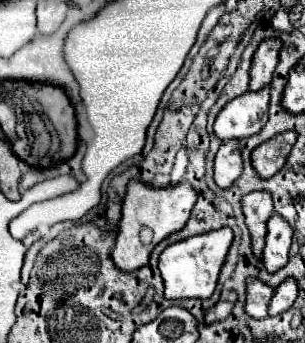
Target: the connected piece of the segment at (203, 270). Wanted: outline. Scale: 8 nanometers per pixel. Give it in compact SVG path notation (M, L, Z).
M218 228L200 236L192 236L168 246L160 254L160 274L164 280L164 296L168 300L184 300L184 298L210 298L228 248L232 244L232 230Z

